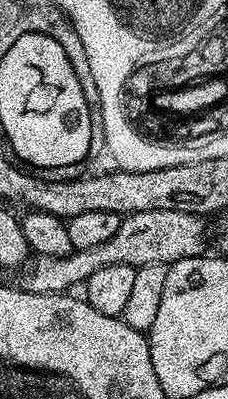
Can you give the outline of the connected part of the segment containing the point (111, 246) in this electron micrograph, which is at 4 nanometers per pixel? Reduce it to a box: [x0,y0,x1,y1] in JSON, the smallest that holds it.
[22,209,205,294]

